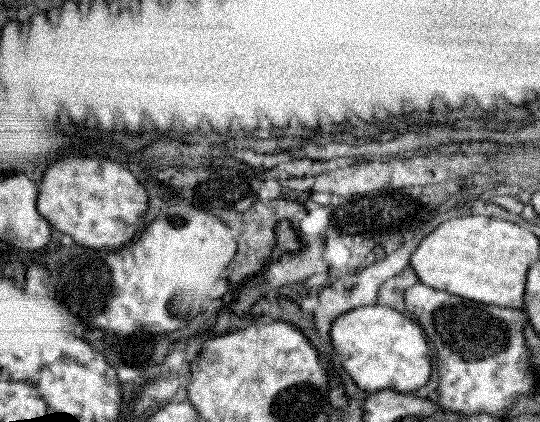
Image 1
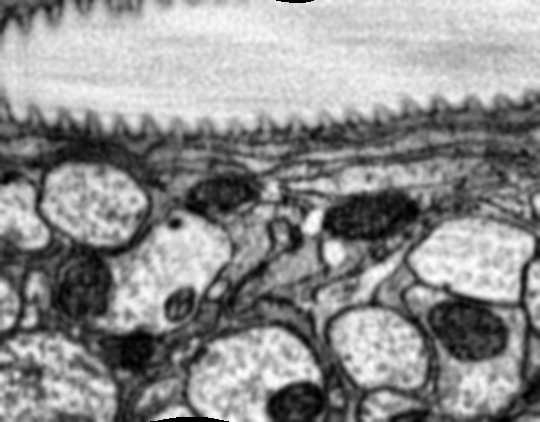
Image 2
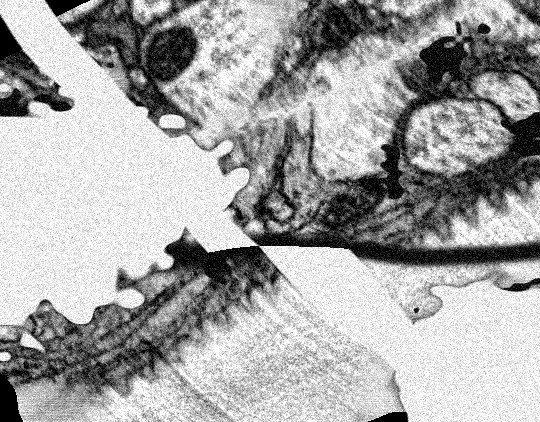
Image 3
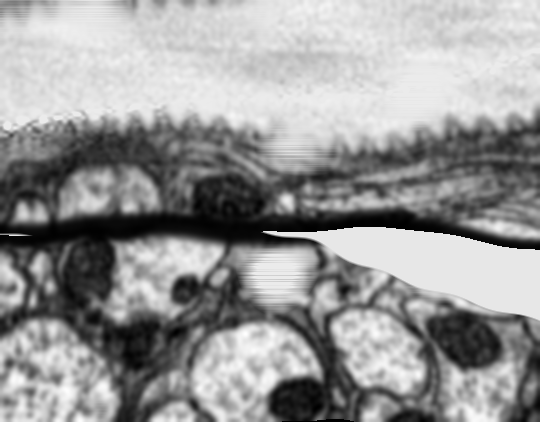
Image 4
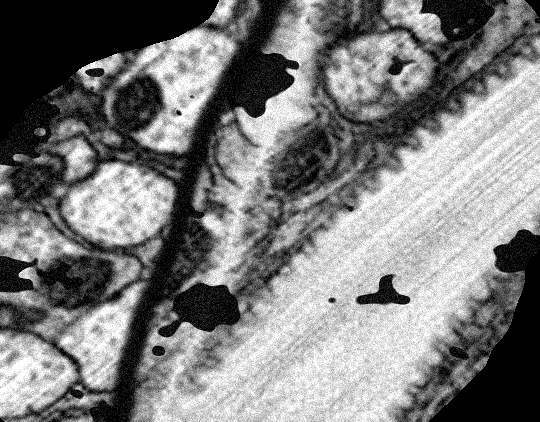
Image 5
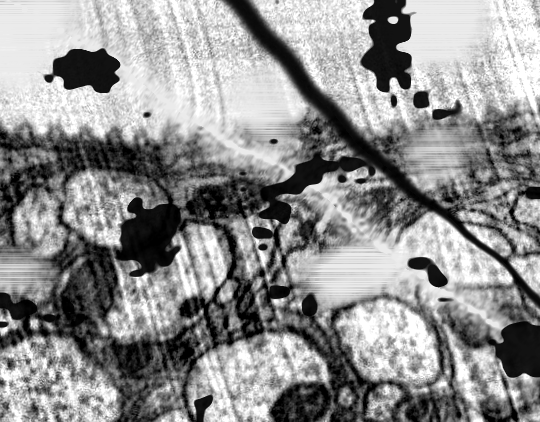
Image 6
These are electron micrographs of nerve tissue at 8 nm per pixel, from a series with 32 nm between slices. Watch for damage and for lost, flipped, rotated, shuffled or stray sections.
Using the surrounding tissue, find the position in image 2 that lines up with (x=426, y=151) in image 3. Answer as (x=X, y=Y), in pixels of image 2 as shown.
(x=130, y=206)

